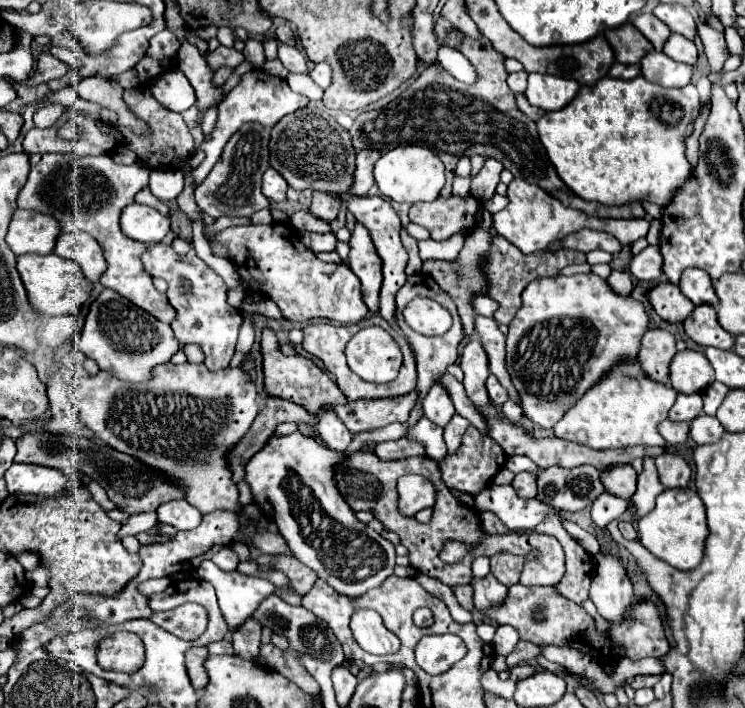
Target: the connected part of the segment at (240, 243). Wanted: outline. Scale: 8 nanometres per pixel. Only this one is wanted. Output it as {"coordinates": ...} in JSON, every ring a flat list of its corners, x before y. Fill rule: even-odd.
{"coordinates":[[272,222,268,226,234,226,220,232,210,242,222,242,230,250,230,260,236,262,238,272,246,268,248,276,256,278,260,290,278,304,284,318,290,322,308,322,312,318,328,318,340,324,356,324,368,314,362,302,360,282,346,262,326,264,306,248,296,228,286,222]]}

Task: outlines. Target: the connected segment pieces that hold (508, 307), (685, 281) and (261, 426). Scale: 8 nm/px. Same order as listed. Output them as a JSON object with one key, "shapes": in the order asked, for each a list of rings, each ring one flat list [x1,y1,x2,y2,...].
{"shapes":[[[494,234,494,242,492,242,492,250,488,254,488,262,486,262,486,274,488,274,488,298,496,300,500,304,498,312,494,314,496,322,504,322,508,324,518,308,520,308,520,294,522,290,536,278,544,278,544,276,556,276,564,266,568,264,582,264,586,262,586,254,582,252,574,252,574,250,562,250,556,254,548,254,548,252,534,252,534,254,522,254,518,248,514,248,506,238]],[[688,268,682,272,680,290,686,298,690,298,696,306,698,304,712,304,718,306,718,296,714,294,714,286,710,276,704,270]],[[266,398,264,408,256,416,256,420,254,420,252,428,248,430,248,434,228,454,230,468,234,472,234,476,232,476,234,482,242,482,244,480,246,462,260,448,264,448,264,444,274,434,278,424,282,424,282,422,296,422,296,424,304,422,308,426,318,426,318,418,322,418,322,412,308,414,302,406,298,406,294,402,280,400,280,398]]]}

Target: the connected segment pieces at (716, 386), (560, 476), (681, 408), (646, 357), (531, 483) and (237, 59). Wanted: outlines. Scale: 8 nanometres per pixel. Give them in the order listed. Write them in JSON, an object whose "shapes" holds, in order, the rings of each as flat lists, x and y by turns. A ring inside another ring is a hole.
{"shapes":[[[720,382,710,384,710,386,702,392,702,396,704,396,704,414,714,416,726,394,728,394,728,386,722,386]],[[550,466,538,476,538,500,556,510,578,512,604,492,600,472,594,466]],[[678,394,676,404,670,408,670,420,690,422,702,414,702,396,700,394]],[[650,328,642,338,638,362,650,380,668,384,668,366,676,354,676,340,670,332]],[[520,472,514,476,512,486,520,498,534,498,536,496,536,476,530,472]],[[218,46,214,52,208,52,206,60,208,60,208,64,210,64,212,70,216,70,220,66,232,66,232,68,236,68,238,64,244,62,244,54,238,52,236,48]]]}

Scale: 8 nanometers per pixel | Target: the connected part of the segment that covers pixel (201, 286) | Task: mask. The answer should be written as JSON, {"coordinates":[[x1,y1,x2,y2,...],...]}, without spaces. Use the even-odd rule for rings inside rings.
{"coordinates":[[162,242,148,248,142,254,142,262,144,262,144,268,150,276,158,276,158,278,164,278,168,282,166,296,178,312,178,316,172,324,172,330,174,330,178,342,182,346,186,346,186,344,200,346,204,356,206,356,204,364,208,370,226,368,230,358,234,356,238,330,242,326,242,312,232,308,226,302,228,286,224,284,224,280,200,258,180,258,172,250,172,246,162,244],[182,280,190,282,190,290,186,290,182,286]]}

